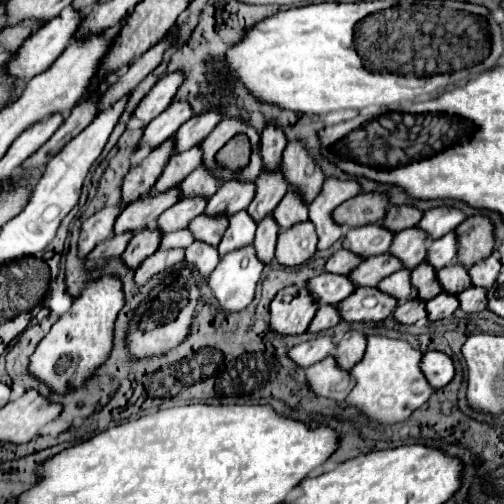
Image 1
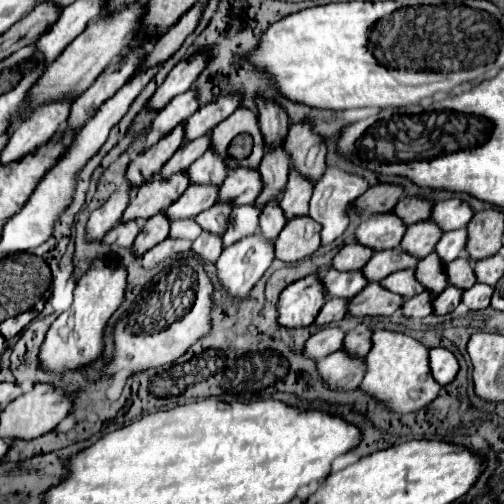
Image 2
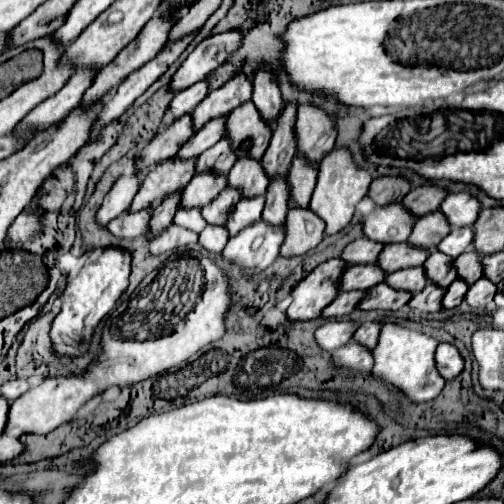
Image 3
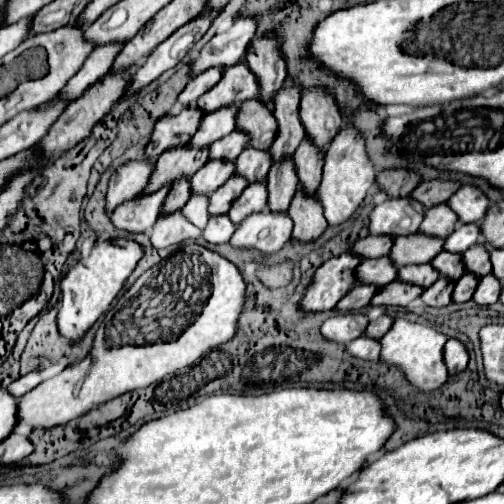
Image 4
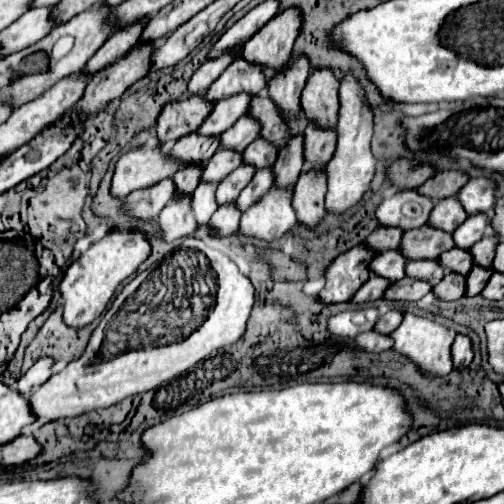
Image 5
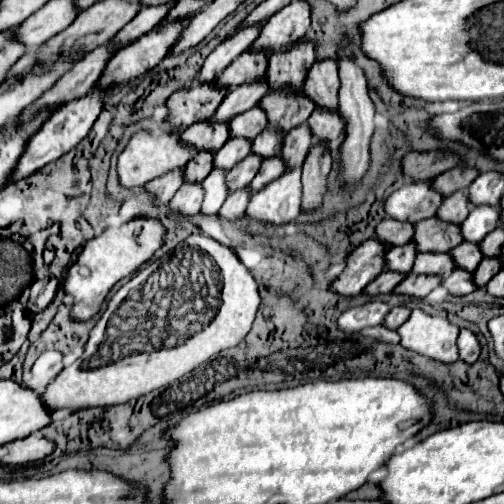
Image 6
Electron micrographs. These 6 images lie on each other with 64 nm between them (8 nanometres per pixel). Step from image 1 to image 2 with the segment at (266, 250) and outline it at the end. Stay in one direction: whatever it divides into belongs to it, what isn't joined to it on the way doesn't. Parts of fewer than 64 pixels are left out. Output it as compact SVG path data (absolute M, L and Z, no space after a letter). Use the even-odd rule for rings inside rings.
M278 198L266 202L264 210L260 214L260 230L264 232L264 236L276 238L280 234L280 230L284 228L284 224L286 224L286 218L284 218L284 210L280 208Z

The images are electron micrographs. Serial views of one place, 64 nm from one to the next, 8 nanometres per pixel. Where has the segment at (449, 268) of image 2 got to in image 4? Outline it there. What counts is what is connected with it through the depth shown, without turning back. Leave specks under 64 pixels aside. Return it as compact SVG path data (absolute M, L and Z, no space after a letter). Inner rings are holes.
M484 242L474 244L472 248L468 248L468 252L462 254L466 268L478 276L486 276L492 272L492 264L490 264L490 252L488 246Z

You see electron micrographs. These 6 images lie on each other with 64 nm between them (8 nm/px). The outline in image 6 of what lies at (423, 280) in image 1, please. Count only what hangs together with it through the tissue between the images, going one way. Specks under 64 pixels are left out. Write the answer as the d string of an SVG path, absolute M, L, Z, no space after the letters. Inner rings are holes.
M462 242L460 246L456 246L452 250L452 256L456 256L456 264L468 272L474 272L484 258L484 254L480 252L480 244L472 242Z

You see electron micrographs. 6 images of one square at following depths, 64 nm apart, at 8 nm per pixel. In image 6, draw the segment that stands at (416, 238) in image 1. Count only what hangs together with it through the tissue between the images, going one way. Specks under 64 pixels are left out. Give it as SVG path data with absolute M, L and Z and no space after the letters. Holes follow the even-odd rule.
M454 192L446 196L444 204L440 206L440 212L436 212L436 216L440 216L442 220L454 222L454 224L462 224L468 214L470 214L468 192Z

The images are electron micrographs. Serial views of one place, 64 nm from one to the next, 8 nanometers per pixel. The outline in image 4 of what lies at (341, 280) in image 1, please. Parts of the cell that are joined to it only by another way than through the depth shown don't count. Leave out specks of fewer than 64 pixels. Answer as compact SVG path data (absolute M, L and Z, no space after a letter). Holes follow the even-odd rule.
M390 256L382 258L368 258L360 262L358 268L358 282L362 284L390 284L398 278L398 268Z

